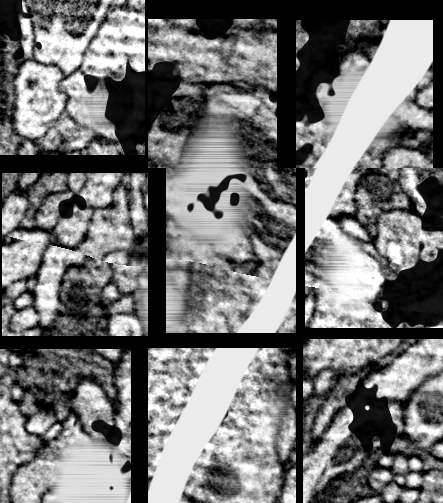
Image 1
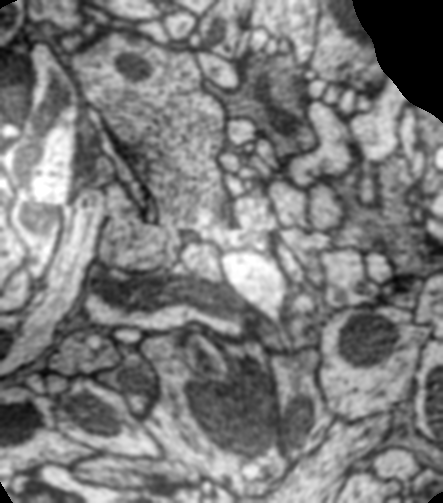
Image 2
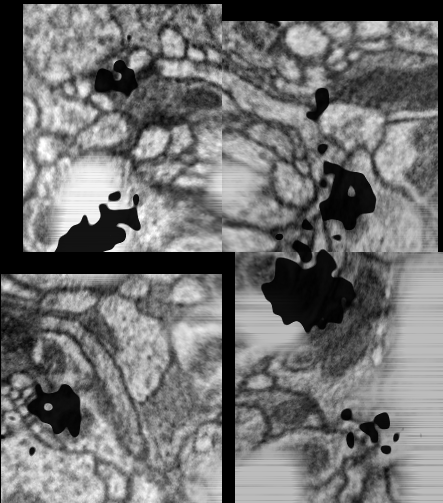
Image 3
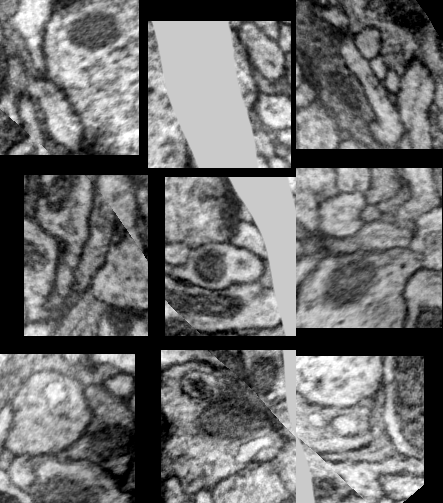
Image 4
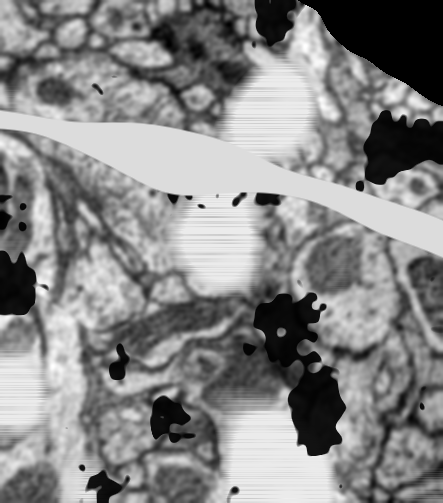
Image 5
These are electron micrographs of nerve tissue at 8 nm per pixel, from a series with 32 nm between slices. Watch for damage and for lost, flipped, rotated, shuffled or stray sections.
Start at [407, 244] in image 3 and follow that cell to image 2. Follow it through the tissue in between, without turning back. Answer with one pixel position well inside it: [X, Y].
[368, 364]

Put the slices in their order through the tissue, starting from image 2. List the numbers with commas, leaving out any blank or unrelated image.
2, 5, 1, 4, 3

